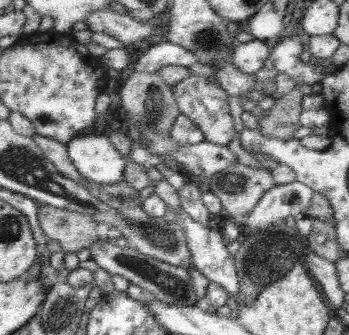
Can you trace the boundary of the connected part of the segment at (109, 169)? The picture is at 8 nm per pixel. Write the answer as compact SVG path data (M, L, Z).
M84 131L69 139L66 146L71 162L83 178L104 185L124 181L127 157L117 151L107 136Z

